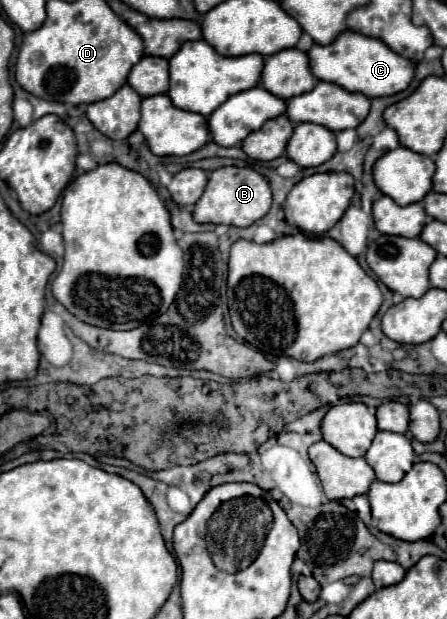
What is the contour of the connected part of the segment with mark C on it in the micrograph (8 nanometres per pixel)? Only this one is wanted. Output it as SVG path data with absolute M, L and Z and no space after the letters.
M344 30L332 44L314 44L308 50L308 60L312 62L312 74L318 80L336 82L338 86L344 86L344 90L360 92L368 98L392 96L396 92L402 92L408 88L414 76L414 64L410 60L388 50L384 42L364 36L356 30Z

